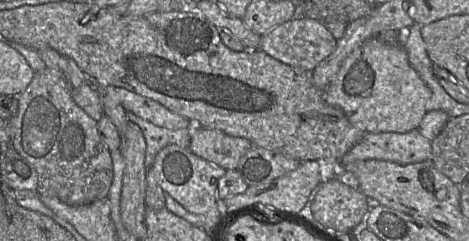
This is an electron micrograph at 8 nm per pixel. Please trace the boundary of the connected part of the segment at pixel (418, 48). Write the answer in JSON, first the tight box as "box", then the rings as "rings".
{"box":[398,23,440,92],"rings":[[[414,23],[412,25],[412,36],[409,36],[410,27],[403,28],[402,32],[398,33],[399,44],[403,46],[409,56],[410,64],[418,72],[420,77],[431,85],[437,92],[437,88],[440,88],[440,84],[435,76],[434,67],[435,63],[429,58],[425,43],[421,35],[421,25]]]}

